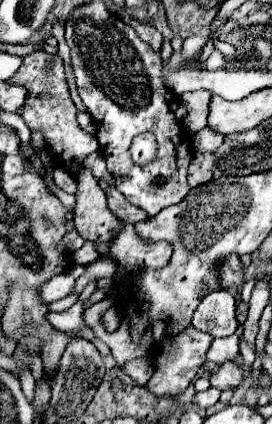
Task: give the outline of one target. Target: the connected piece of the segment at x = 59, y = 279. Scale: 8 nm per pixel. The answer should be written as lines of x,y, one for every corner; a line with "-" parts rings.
62,273
62,275
56,275
54,279
46,281
42,287
40,287
40,297
44,303
52,303
52,301
58,301
62,297
66,297
68,293
72,293
74,289
74,277
72,273

